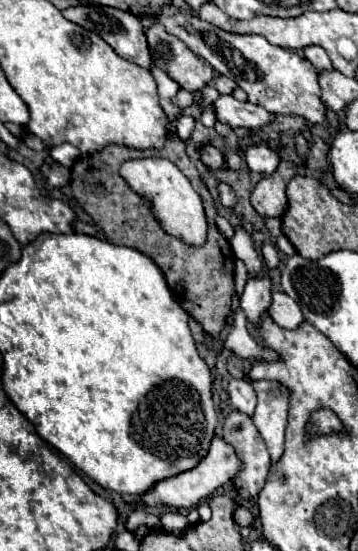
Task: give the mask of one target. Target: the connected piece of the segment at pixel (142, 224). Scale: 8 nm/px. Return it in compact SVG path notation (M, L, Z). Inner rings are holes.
M169 134L165 140L165 146L159 150L157 148L149 148L149 150L127 148L127 152L123 152L123 146L109 144L103 150L95 152L91 156L83 156L75 162L75 166L71 168L71 188L73 188L73 196L79 200L81 208L93 218L93 222L107 236L107 240L117 246L123 244L129 248L137 248L139 252L149 256L165 274L167 284L169 284L175 300L183 306L183 310L187 310L203 326L203 330L207 334L219 336L219 332L223 330L225 320L231 312L231 300L235 294L235 284L233 284L235 256L231 252L229 242L215 226L217 210L215 210L213 198L211 198L207 186L201 182L199 172L195 170L193 162L187 158L183 140L177 134ZM151 154L165 156L171 162L175 162L179 166L179 170L189 178L193 188L199 192L203 206L205 206L207 220L209 220L205 246L201 246L201 248L187 246L179 238L165 234L165 230L161 230L161 226L153 218L149 204L143 198L139 198L137 194L133 194L133 190L129 190L127 184L123 184L123 178L119 176L119 166L123 162L123 156L125 158L143 158L143 156L151 156Z

